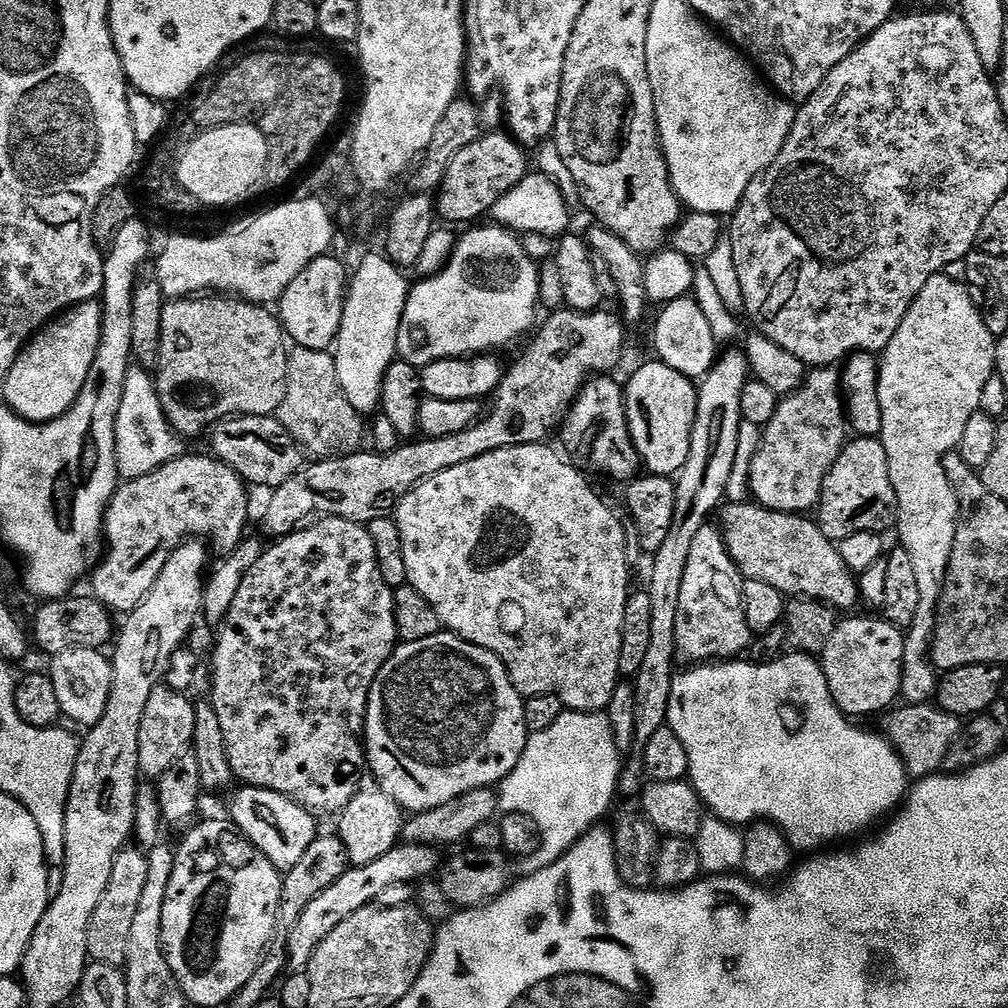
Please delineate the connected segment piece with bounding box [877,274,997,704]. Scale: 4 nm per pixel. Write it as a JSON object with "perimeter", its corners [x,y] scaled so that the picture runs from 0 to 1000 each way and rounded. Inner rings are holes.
{"perimeter":[[[934,272],[923,276],[923,280],[919,280],[919,284],[915,284],[915,292],[911,292],[911,296],[907,296],[907,300],[903,304],[899,315],[895,315],[895,323],[891,323],[891,331],[887,331],[887,335],[883,335],[883,339],[879,342],[871,357],[872,373],[870,375],[870,387],[875,409],[875,425],[871,436],[875,438],[875,442],[879,446],[879,458],[883,466],[883,478],[887,482],[887,490],[889,491],[890,509],[888,523],[890,525],[893,524],[893,536],[891,536],[891,540],[892,543],[899,546],[899,550],[903,550],[903,558],[907,562],[907,569],[911,576],[911,607],[907,609],[907,617],[900,623],[897,632],[897,660],[895,661],[892,688],[892,693],[896,695],[897,698],[919,698],[929,689],[931,664],[929,660],[926,659],[923,650],[925,645],[925,629],[929,624],[929,602],[933,599],[933,591],[937,587],[937,574],[940,568],[940,555],[942,554],[944,543],[946,542],[948,515],[952,512],[952,499],[946,490],[946,486],[940,481],[940,475],[938,474],[938,466],[936,462],[937,451],[938,451],[939,448],[946,448],[951,445],[958,419],[962,419],[964,412],[972,408],[974,386],[976,386],[978,379],[988,368],[989,334],[984,333],[982,327],[978,327],[976,314],[973,307],[970,305],[969,299],[966,297],[965,291],[961,289],[953,279],[952,282],[948,278],[943,278],[940,272]]]}

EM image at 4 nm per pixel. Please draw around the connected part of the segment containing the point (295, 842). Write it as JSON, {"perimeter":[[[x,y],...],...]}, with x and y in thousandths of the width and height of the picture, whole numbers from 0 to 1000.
{"perimeter":[[[236,782],[229,787],[230,799],[226,802],[227,808],[225,807],[233,824],[247,833],[280,867],[287,865],[292,855],[297,855],[300,847],[304,847],[304,839],[308,839],[308,835],[313,833],[314,811],[300,799],[293,798],[286,790],[276,788],[267,782]]]}

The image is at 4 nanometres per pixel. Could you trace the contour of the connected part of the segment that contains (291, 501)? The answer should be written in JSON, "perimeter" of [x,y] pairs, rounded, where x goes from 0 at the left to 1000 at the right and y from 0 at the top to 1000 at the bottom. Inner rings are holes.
{"perimeter":[[[561,304],[544,312],[540,322],[538,317],[530,332],[523,338],[524,346],[509,359],[508,366],[505,364],[502,372],[496,376],[496,381],[487,394],[488,402],[485,403],[484,410],[481,413],[479,410],[466,424],[454,431],[442,431],[442,435],[413,435],[408,438],[398,439],[396,444],[384,450],[372,446],[358,446],[350,452],[317,454],[310,458],[310,461],[307,459],[299,463],[297,468],[284,474],[284,478],[269,485],[267,492],[270,493],[262,504],[261,531],[270,532],[269,534],[286,532],[295,524],[305,521],[311,514],[323,512],[337,512],[341,516],[364,522],[371,516],[379,516],[392,509],[394,500],[408,484],[431,470],[438,470],[438,466],[446,466],[446,462],[458,462],[458,458],[466,458],[466,454],[478,454],[478,450],[486,450],[490,446],[506,442],[541,439],[545,436],[543,433],[547,429],[549,432],[559,420],[581,378],[588,373],[606,370],[606,365],[613,364],[619,353],[621,322],[614,313],[606,313],[599,309],[568,310]]]}

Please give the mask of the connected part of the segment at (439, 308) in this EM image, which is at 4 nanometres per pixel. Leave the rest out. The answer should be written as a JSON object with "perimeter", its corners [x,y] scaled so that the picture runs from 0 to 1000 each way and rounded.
{"perimeter":[[[476,224],[465,225],[461,229],[465,230],[451,239],[451,246],[443,262],[436,270],[414,277],[414,282],[410,281],[406,285],[393,345],[396,356],[402,357],[404,361],[420,363],[429,361],[432,357],[492,351],[495,350],[495,345],[504,345],[511,337],[519,338],[529,328],[533,320],[532,306],[536,302],[533,259],[524,255],[523,248],[512,239],[515,237],[502,226],[472,225]]]}

